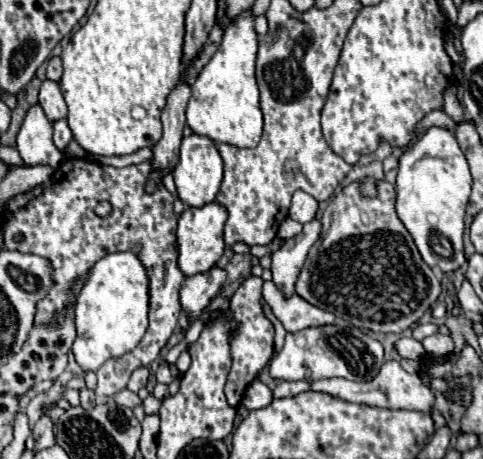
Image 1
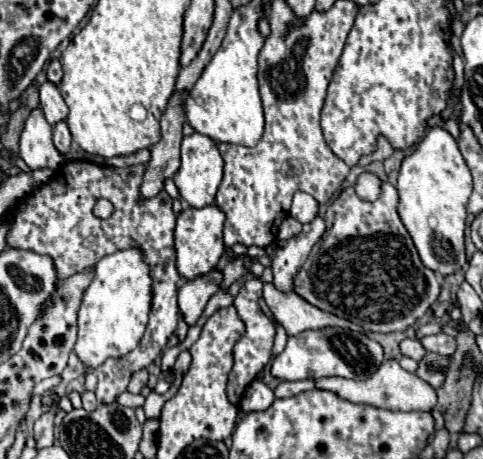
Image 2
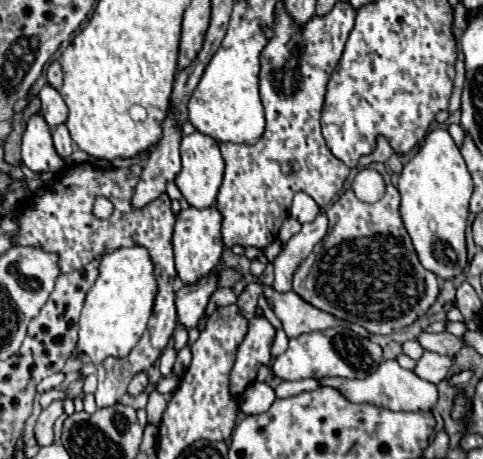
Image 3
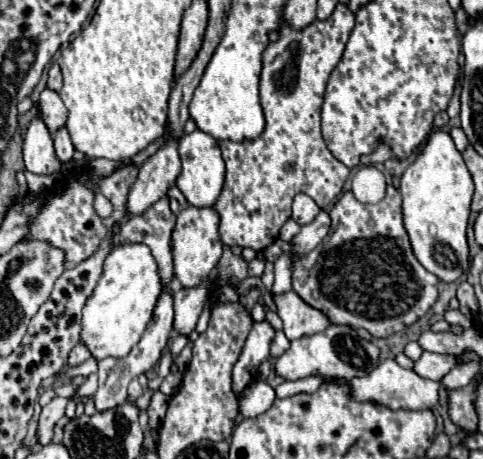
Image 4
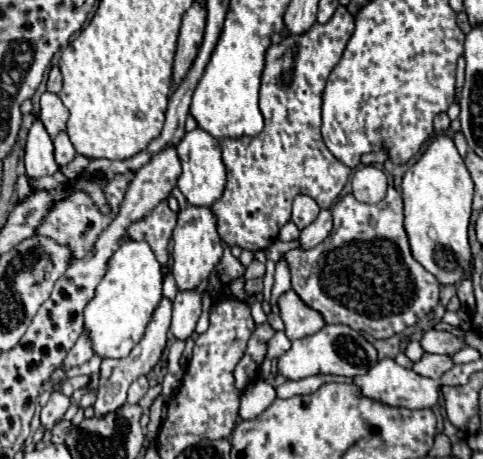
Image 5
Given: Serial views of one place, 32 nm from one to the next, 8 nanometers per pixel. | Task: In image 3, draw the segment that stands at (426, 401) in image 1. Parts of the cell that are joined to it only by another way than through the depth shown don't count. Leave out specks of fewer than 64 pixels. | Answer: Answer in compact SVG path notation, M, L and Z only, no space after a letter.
M384 360L370 376L358 380L346 378L320 378L320 384L338 388L352 402L368 402L388 410L432 410L438 400L438 386L418 378L412 370L404 370L396 360Z

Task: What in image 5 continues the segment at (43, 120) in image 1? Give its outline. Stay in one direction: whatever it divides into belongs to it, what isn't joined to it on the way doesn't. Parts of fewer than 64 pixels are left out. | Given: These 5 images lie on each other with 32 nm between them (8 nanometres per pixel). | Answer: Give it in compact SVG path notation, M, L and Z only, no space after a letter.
M34 120L26 144L26 176L34 180L34 178L50 176L56 170L58 164L54 160L52 138L48 136L44 124L40 120Z

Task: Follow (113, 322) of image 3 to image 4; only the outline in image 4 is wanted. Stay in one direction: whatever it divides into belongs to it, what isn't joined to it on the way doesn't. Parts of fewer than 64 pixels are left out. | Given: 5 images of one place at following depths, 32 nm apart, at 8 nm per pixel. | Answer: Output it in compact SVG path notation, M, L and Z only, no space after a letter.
M120 244L112 250L112 254L104 260L104 272L98 280L92 296L88 298L84 312L82 312L82 342L92 352L96 360L102 358L124 358L128 352L138 344L140 336L144 334L144 328L148 326L152 312L156 308L156 300L162 294L158 264L146 244Z

